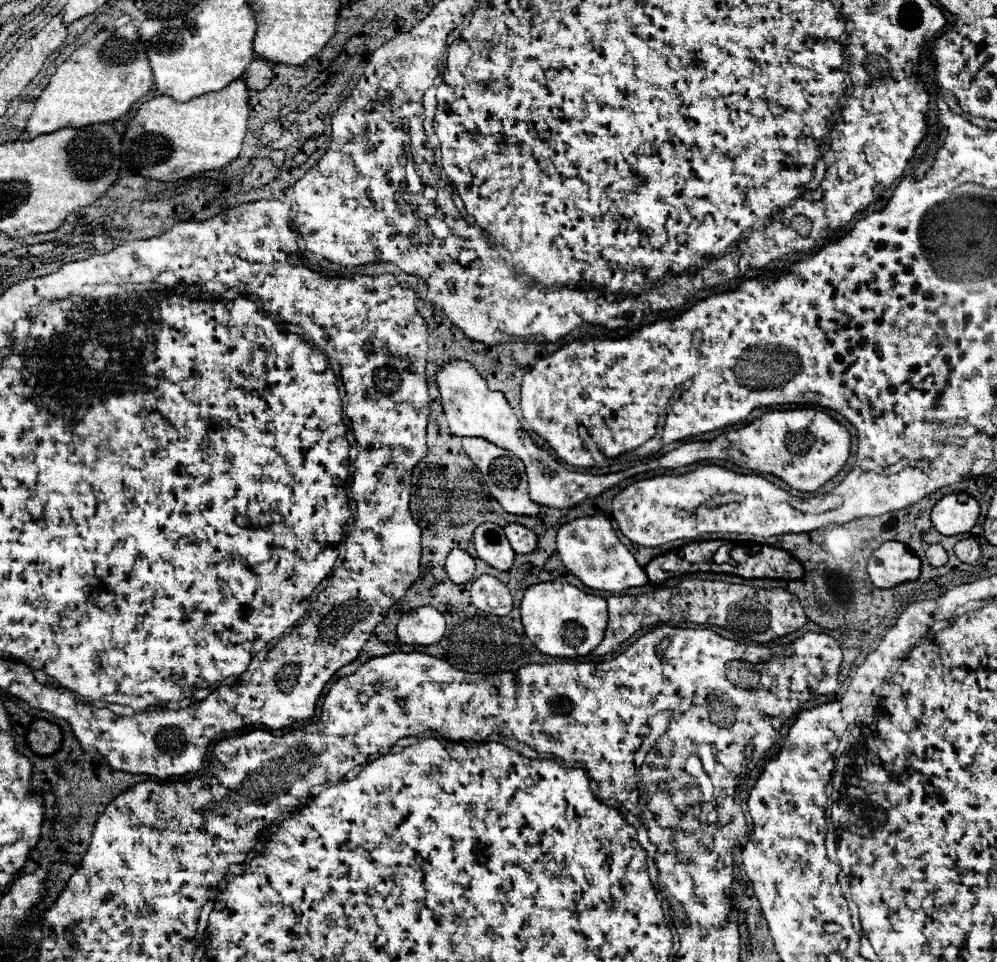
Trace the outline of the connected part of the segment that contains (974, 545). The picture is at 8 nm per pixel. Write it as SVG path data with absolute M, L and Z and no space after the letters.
M963 538L963 540L959 540L959 542L955 544L955 554L957 554L957 558L959 558L961 562L973 564L973 562L977 562L979 556L981 556L981 546L979 546L979 542L977 542L975 538Z

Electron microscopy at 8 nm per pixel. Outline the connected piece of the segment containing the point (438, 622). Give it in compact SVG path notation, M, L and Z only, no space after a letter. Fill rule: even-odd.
M431 606L415 608L401 616L397 624L397 636L403 644L431 646L441 640L445 632L445 618Z

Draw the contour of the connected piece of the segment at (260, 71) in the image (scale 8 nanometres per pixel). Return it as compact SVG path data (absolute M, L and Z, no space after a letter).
M255 58L243 74L243 82L247 84L247 88L255 90L255 92L263 90L271 82L271 78L273 78L271 66L269 66L269 62L265 62L261 58Z

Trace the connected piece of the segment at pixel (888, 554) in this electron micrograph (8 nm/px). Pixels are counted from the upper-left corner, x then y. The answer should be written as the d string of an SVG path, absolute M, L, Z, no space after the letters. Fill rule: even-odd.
M885 542L873 552L867 572L877 588L893 588L901 582L917 580L921 560L903 542Z

